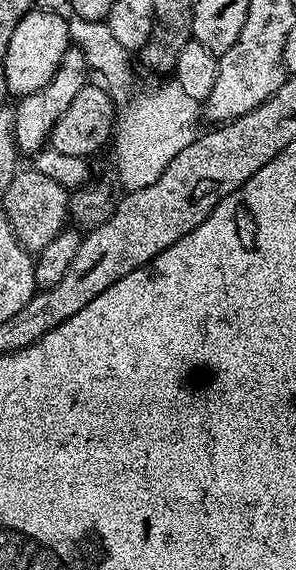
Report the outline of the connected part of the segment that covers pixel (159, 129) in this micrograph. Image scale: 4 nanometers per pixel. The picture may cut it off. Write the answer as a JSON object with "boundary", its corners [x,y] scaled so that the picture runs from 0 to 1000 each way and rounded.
{"boundary":[[[598,142],[571,144],[514,154],[507,161],[473,161],[416,195],[409,189],[405,200],[395,204],[378,260],[385,258],[385,272],[399,277],[402,316],[395,314],[395,319],[402,323],[412,319],[426,335],[486,332],[500,325],[514,325],[514,318],[527,318],[527,311],[541,311],[541,304],[554,304],[554,296],[568,296],[568,282],[581,282],[581,275],[595,275],[595,268],[608,268],[608,261],[622,261],[676,235],[676,221],[669,223],[672,175],[635,170],[632,160]]]}

